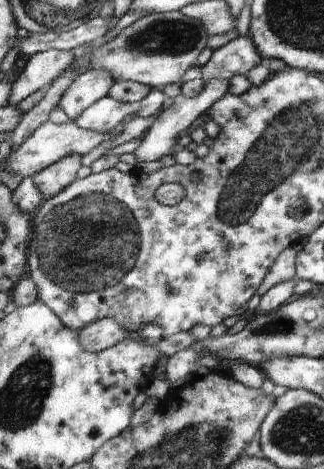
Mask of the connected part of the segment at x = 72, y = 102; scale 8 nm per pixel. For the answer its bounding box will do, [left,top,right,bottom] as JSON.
[57,69,115,121]

